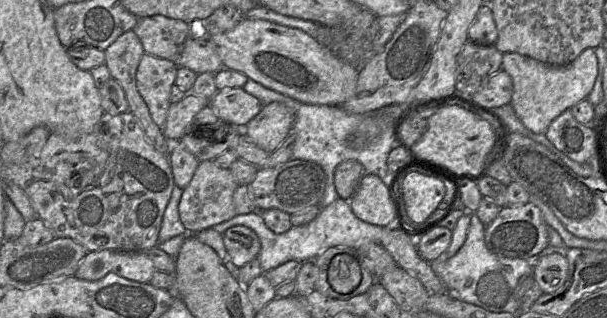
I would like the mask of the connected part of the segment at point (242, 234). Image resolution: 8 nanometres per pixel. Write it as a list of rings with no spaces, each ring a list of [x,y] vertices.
[[[243,225],[227,229],[223,233],[223,241],[233,263],[239,268],[257,258],[261,249],[257,234]]]

